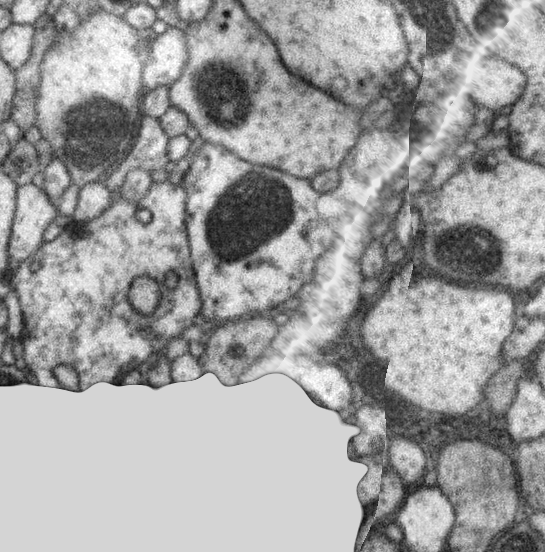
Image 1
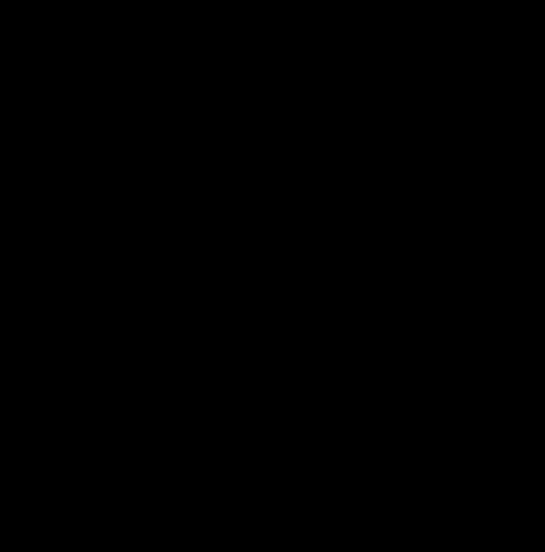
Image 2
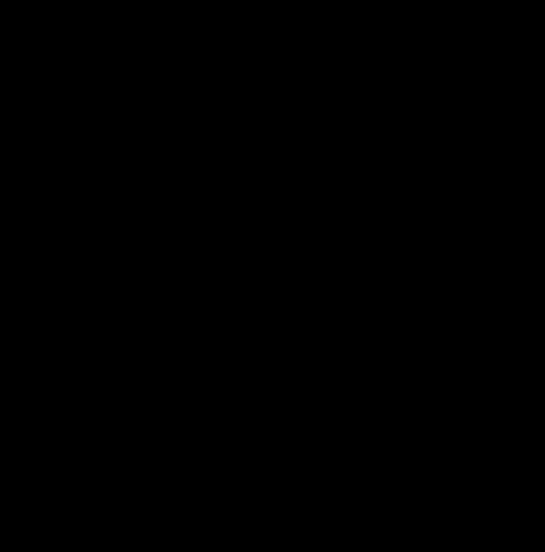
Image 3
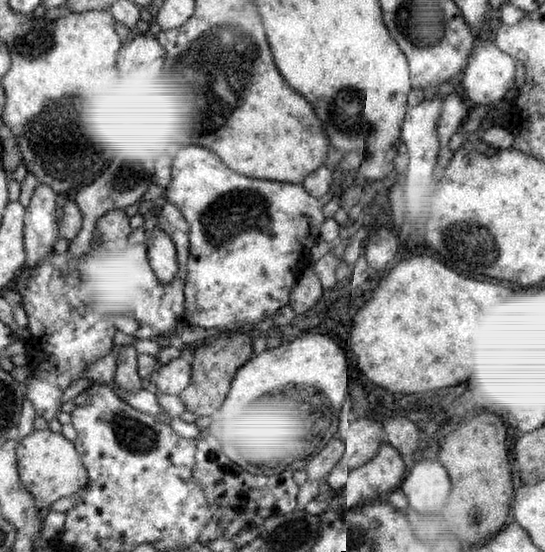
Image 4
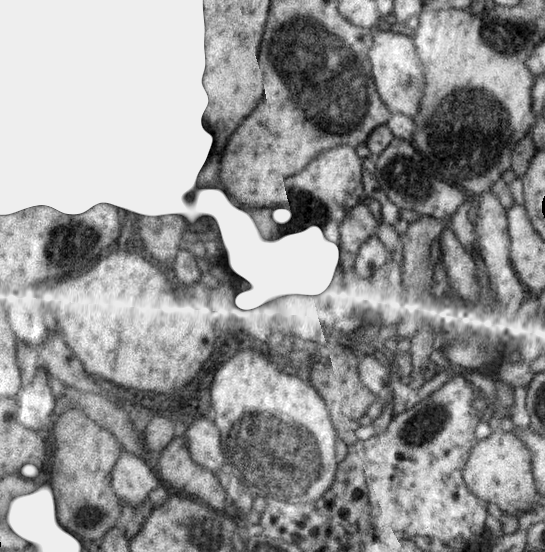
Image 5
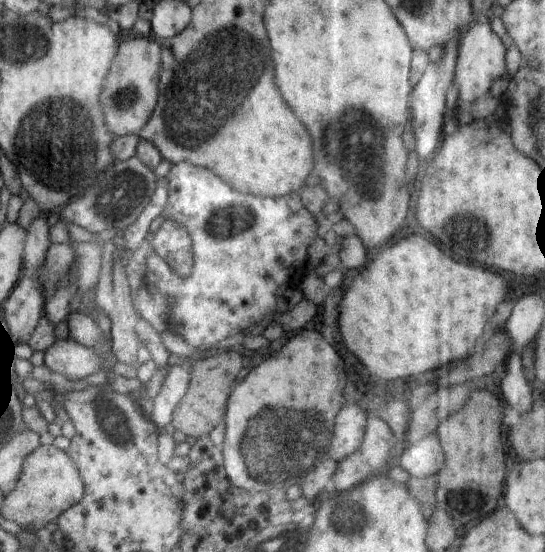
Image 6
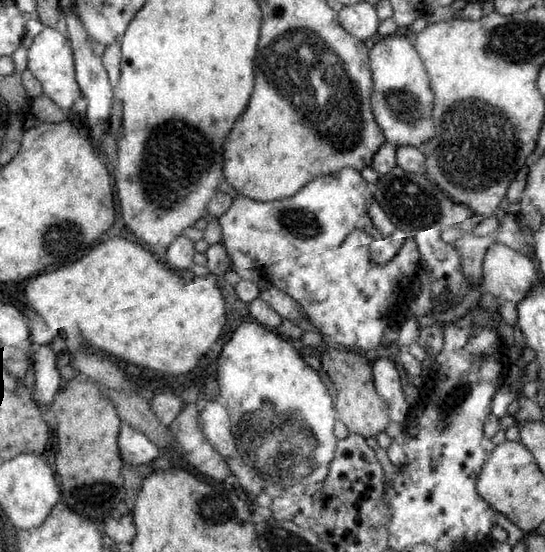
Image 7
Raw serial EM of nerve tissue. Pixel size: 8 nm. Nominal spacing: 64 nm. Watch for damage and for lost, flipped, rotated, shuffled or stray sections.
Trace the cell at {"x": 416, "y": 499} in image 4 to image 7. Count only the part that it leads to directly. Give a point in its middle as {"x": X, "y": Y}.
{"x": 137, "y": 448}

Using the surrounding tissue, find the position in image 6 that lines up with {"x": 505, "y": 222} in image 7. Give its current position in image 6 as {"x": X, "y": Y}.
{"x": 54, "y": 226}

